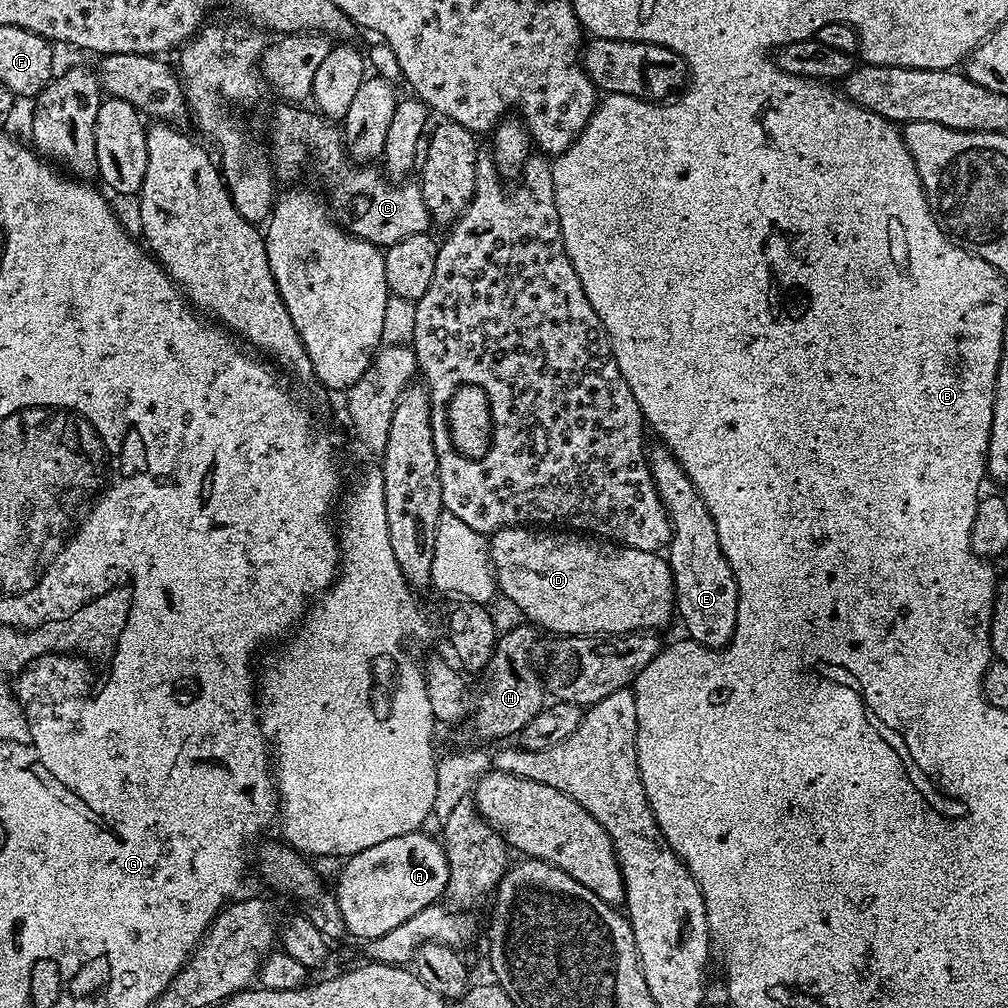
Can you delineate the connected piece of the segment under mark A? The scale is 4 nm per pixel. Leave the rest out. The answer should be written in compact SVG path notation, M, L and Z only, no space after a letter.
M417 830L410 834L402 834L398 838L386 838L386 842L378 842L378 846L370 846L366 850L362 850L358 854L347 857L343 861L344 869L340 872L340 881L336 884L334 889L334 895L336 898L336 905L338 910L342 912L342 918L346 926L348 927L348 936L354 938L357 936L360 942L378 938L382 934L386 934L388 930L394 929L396 926L402 925L402 922L406 922L407 919L413 918L414 915L418 914L420 910L431 906L431 904L437 903L445 895L448 886L448 863L446 862L446 854L444 853L443 843L439 839L436 840L432 836L427 836L427 831Z

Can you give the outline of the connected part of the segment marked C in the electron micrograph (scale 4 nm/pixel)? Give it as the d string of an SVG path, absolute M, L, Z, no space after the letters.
M288 102L277 103L277 108L268 116L268 136L272 139L270 159L275 171L284 176L292 176L312 154L312 164L328 191L326 203L331 211L333 220L352 236L362 238L366 242L386 250L394 242L402 242L402 238L410 238L410 234L428 232L432 224L432 215L426 210L426 202L422 202L422 190L419 183L393 182L379 167L361 166L348 158L342 143L342 132L333 121L310 113L304 106L293 106Z

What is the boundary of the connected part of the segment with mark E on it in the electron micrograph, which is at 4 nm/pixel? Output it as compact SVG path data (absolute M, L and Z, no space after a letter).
M656 446L656 449L647 453L648 469L652 481L660 495L660 501L668 512L668 521L672 523L672 541L666 549L666 559L672 571L672 580L676 583L675 611L678 620L684 623L687 639L698 642L707 648L724 648L732 641L734 626L738 622L738 586L736 576L730 570L730 562L726 562L726 554L722 554L720 535L714 530L714 518L710 518L710 510L706 502L698 494L698 490L690 482L688 474L674 458L670 448Z

